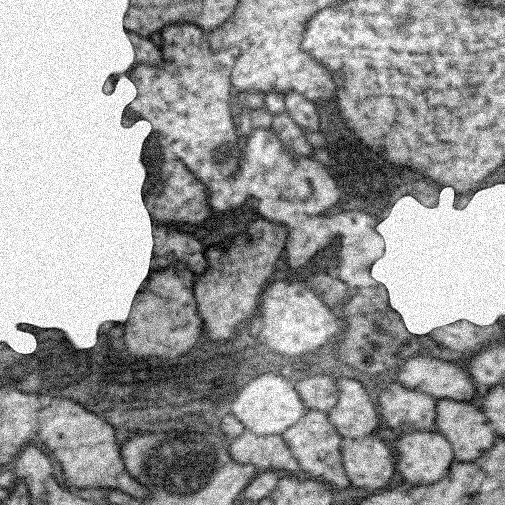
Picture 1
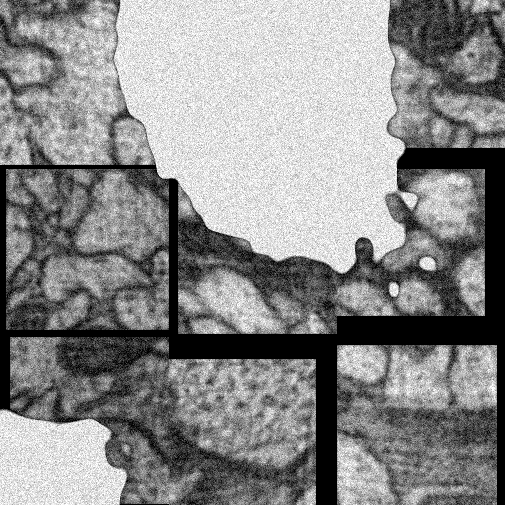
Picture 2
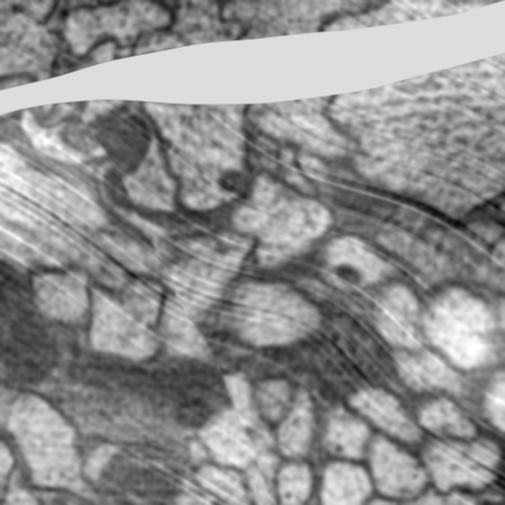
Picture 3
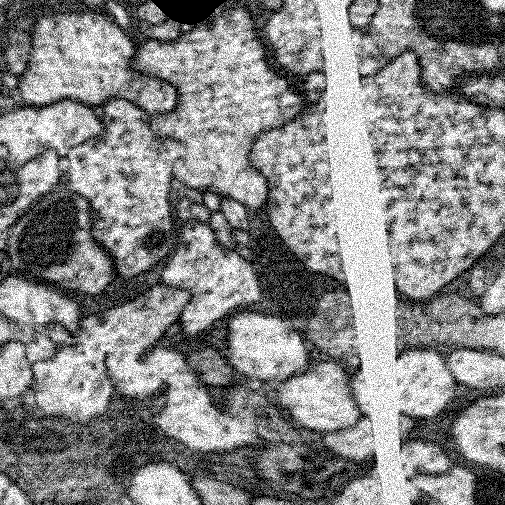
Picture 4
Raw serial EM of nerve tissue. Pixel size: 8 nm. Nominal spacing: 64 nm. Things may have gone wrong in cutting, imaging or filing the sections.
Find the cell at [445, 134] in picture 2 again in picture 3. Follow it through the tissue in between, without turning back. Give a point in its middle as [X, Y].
[116, 277]

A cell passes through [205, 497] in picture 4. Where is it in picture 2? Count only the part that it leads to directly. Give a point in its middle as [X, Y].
[293, 313]

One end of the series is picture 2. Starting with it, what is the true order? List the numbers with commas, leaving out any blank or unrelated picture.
2, 3, 1, 4

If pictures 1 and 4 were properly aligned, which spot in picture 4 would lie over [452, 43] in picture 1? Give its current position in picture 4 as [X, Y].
[448, 136]

